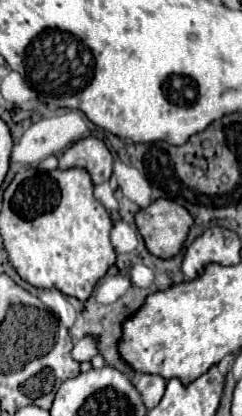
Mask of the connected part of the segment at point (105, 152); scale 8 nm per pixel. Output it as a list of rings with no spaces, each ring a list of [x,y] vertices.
[[[85,137],[85,139],[73,143],[59,157],[59,167],[61,169],[71,169],[71,167],[87,169],[93,183],[99,185],[99,183],[109,181],[109,177],[113,173],[113,157],[101,139]]]

